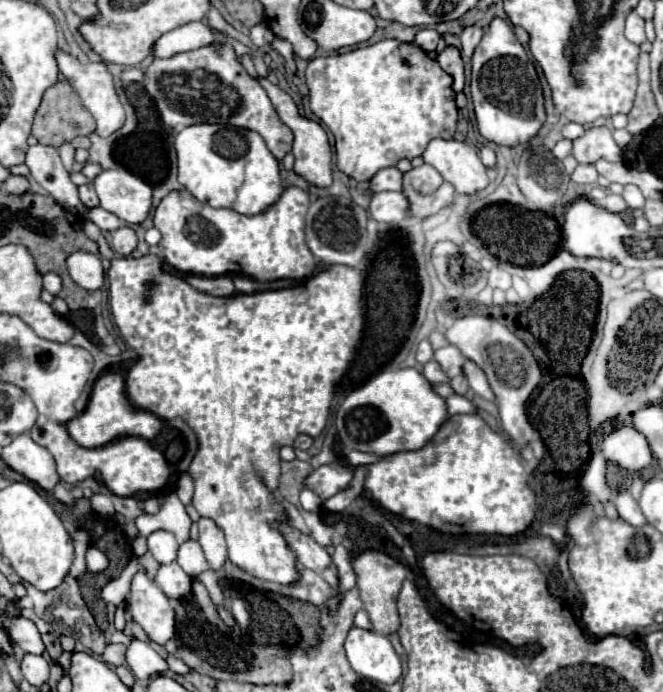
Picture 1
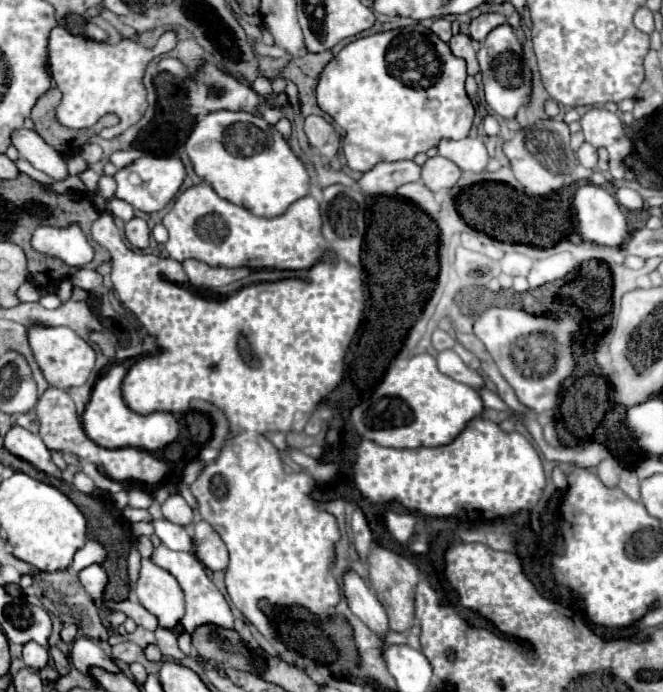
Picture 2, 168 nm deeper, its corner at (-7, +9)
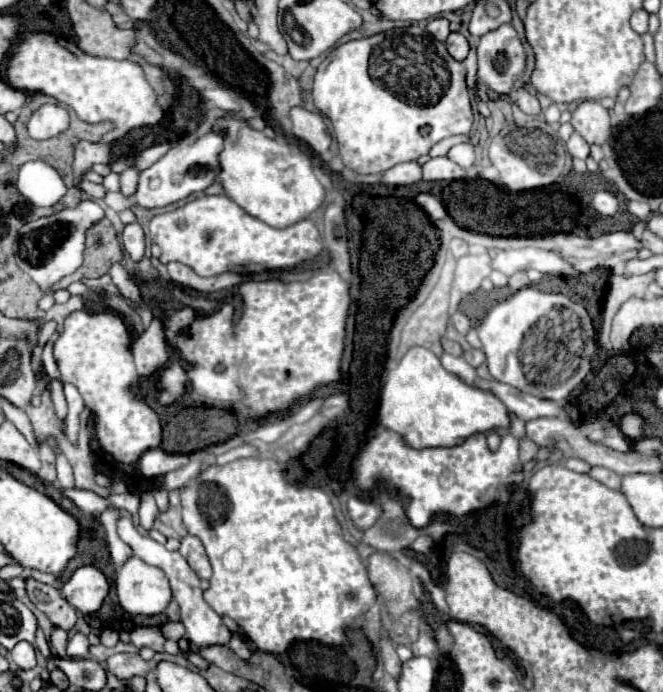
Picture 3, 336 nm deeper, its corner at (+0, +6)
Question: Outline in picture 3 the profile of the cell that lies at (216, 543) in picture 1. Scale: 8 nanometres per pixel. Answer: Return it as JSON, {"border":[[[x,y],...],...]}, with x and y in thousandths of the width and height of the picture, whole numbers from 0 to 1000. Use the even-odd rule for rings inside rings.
{"border":[[[282,772],[276,780],[273,780],[273,792],[270,792],[273,803],[279,803],[279,809],[285,812],[285,818],[294,824],[294,829],[300,835],[312,835],[318,832],[318,815],[315,815],[315,806],[312,806],[312,798],[309,798],[309,789],[303,786],[303,780],[291,772]]]}

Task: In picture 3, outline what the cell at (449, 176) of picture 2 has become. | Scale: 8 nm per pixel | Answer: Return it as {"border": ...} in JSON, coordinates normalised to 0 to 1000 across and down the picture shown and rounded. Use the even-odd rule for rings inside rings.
{"border":[[[650,228],[638,237],[638,260],[659,263],[659,260],[695,260],[701,257],[701,246],[692,237],[683,237],[677,228]]]}

